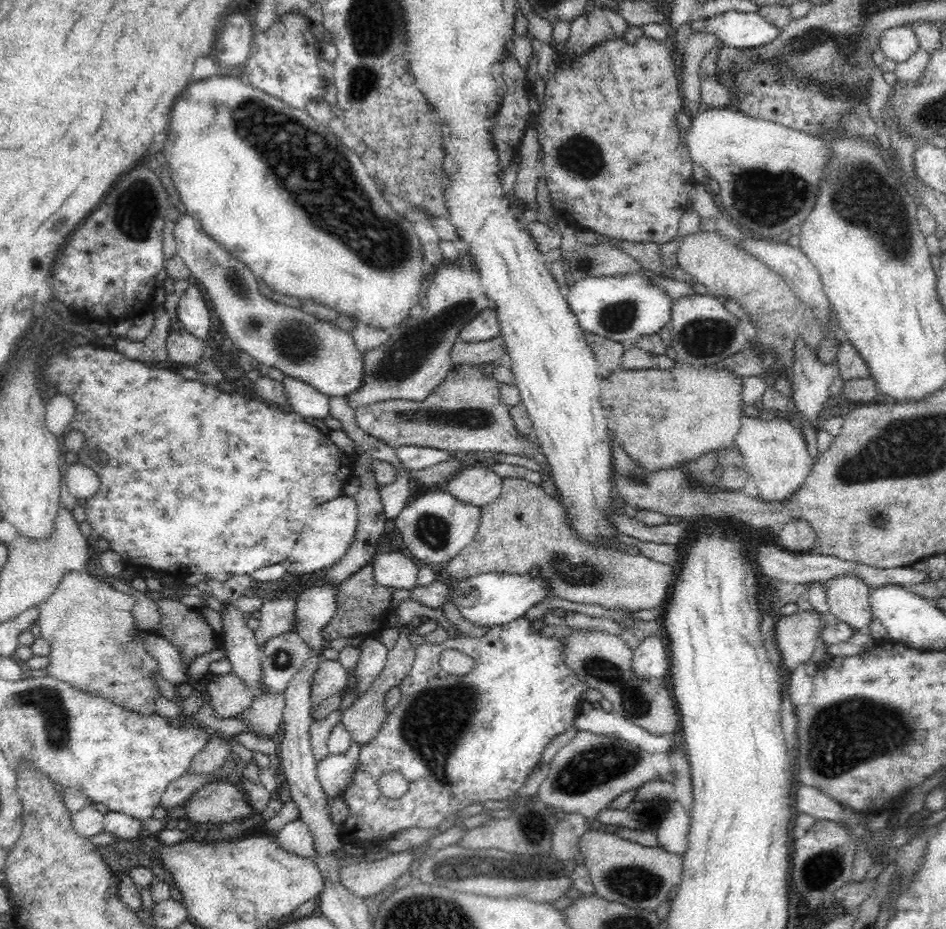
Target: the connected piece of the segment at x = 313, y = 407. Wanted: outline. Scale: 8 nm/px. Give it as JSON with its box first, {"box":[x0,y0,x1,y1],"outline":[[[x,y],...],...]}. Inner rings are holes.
{"box":[283,377,330,420],"outline":[[[286,377],[283,381],[289,406],[302,418],[323,420],[330,415],[329,397],[319,393],[302,381]]]}

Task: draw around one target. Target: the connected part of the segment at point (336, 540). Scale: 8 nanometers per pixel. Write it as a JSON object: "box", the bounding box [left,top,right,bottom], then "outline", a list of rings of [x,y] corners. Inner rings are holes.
{"box":[283,497,358,575],"outline":[[[348,497],[333,498],[318,506],[318,510],[313,510],[308,514],[307,524],[302,529],[300,537],[292,547],[288,558],[283,566],[288,572],[294,575],[311,574],[317,570],[328,569],[335,562],[338,562],[354,542],[358,524],[358,505],[357,502]]]}

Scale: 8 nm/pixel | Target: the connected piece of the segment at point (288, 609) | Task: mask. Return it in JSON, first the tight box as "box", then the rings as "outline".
{"box":[254,599,295,652],"outline":[[[268,599],[257,612],[259,627],[254,634],[258,650],[262,652],[263,646],[275,636],[290,631],[293,627],[290,622],[295,615],[294,600]]]}

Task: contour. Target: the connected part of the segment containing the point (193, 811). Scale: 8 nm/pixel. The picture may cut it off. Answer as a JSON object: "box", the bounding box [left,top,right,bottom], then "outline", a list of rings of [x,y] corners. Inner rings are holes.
{"box":[186,782,255,823],"outline":[[[208,782],[186,803],[186,815],[199,823],[225,823],[255,815],[242,790],[230,782]]]}

